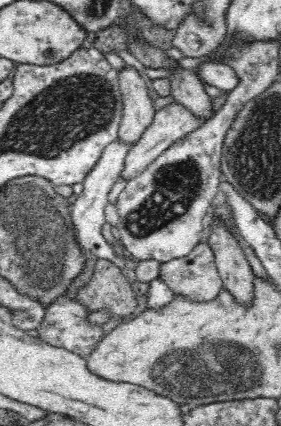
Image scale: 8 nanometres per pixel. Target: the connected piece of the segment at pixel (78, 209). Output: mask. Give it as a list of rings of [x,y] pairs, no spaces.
[[[115,140],[112,144],[105,147],[99,161],[82,182],[85,187],[83,192],[77,197],[77,201],[70,205],[69,219],[72,231],[74,231],[75,244],[78,245],[77,249],[80,249],[83,255],[87,251],[93,257],[116,262],[121,268],[124,268],[124,261],[117,259],[114,250],[103,238],[101,227],[106,223],[105,208],[108,204],[108,194],[120,178],[121,169],[123,169],[123,159],[125,159],[129,148],[131,147],[125,147],[125,144],[121,144],[119,140]]]

